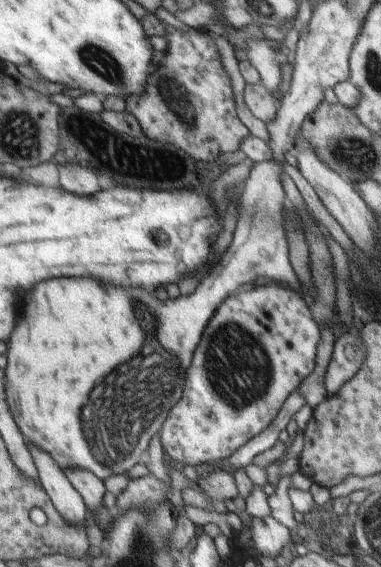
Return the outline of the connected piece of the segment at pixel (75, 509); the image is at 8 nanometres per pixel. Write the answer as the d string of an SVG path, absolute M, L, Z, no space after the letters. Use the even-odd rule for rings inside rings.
M29 444L40 468L43 485L55 501L64 519L73 526L82 526L86 519L86 504L82 503L80 491L72 483L61 465L40 446Z

